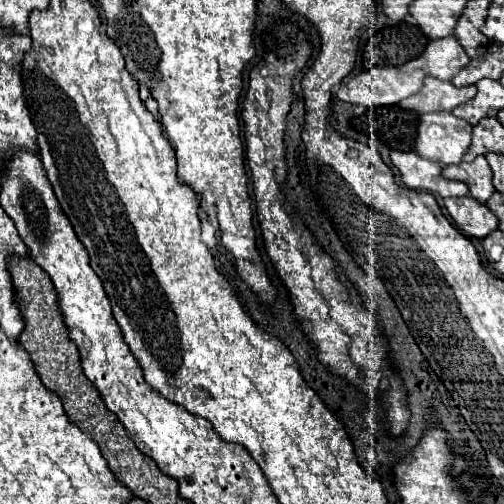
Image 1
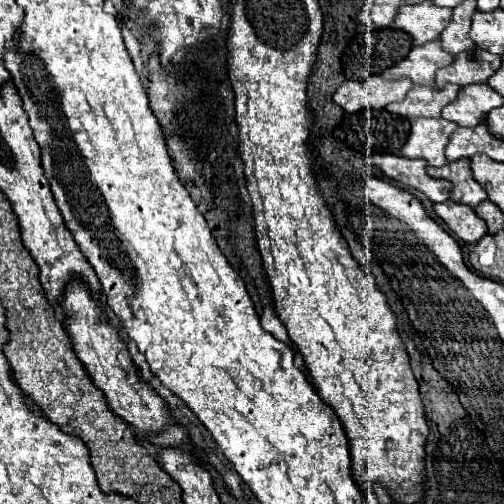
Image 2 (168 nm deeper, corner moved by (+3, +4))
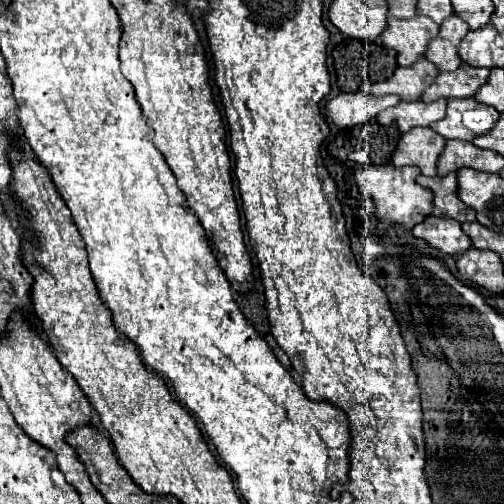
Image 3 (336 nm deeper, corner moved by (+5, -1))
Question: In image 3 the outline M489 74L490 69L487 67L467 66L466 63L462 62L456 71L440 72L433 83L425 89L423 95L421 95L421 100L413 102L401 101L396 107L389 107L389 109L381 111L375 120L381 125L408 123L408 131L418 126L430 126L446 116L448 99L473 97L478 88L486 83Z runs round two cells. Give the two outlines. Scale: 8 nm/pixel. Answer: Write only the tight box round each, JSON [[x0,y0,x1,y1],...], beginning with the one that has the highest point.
[[421,62,489,103],[375,98,447,131]]

